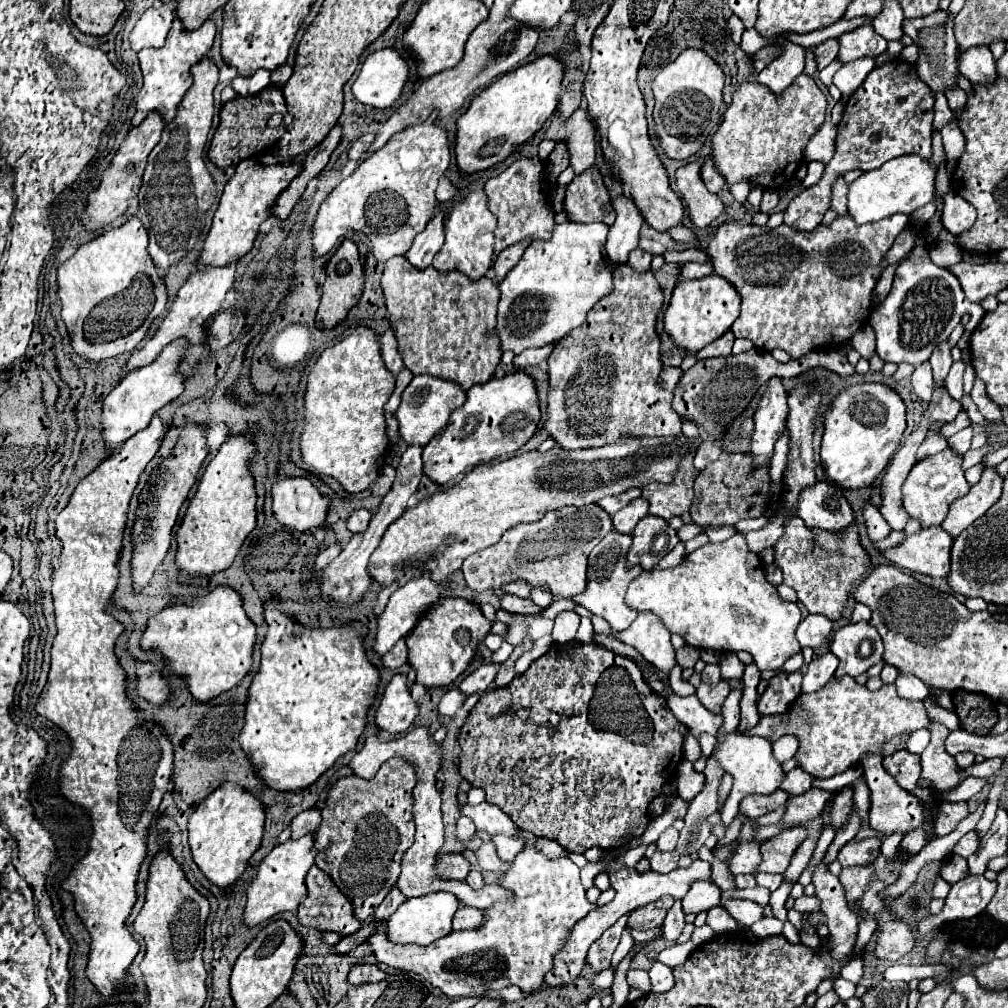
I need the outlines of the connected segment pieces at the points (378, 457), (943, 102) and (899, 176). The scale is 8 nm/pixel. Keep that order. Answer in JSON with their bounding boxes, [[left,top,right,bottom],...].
[[299,327,395,495],[933,91,955,131],[849,153,935,225]]

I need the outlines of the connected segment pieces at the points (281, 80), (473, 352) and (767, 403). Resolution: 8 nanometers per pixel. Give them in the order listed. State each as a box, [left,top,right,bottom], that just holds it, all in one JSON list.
[[271,64,293,87],[381,257,501,391],[749,379,787,467]]

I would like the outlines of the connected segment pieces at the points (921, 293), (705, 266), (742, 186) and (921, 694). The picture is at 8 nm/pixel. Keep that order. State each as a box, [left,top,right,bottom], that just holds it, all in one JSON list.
[[869,221,983,365],[681,263,711,279],[731,181,751,203],[897,673,929,701]]

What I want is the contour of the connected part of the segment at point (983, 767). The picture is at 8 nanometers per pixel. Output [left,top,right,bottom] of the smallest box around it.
[963,758,1003,777]

